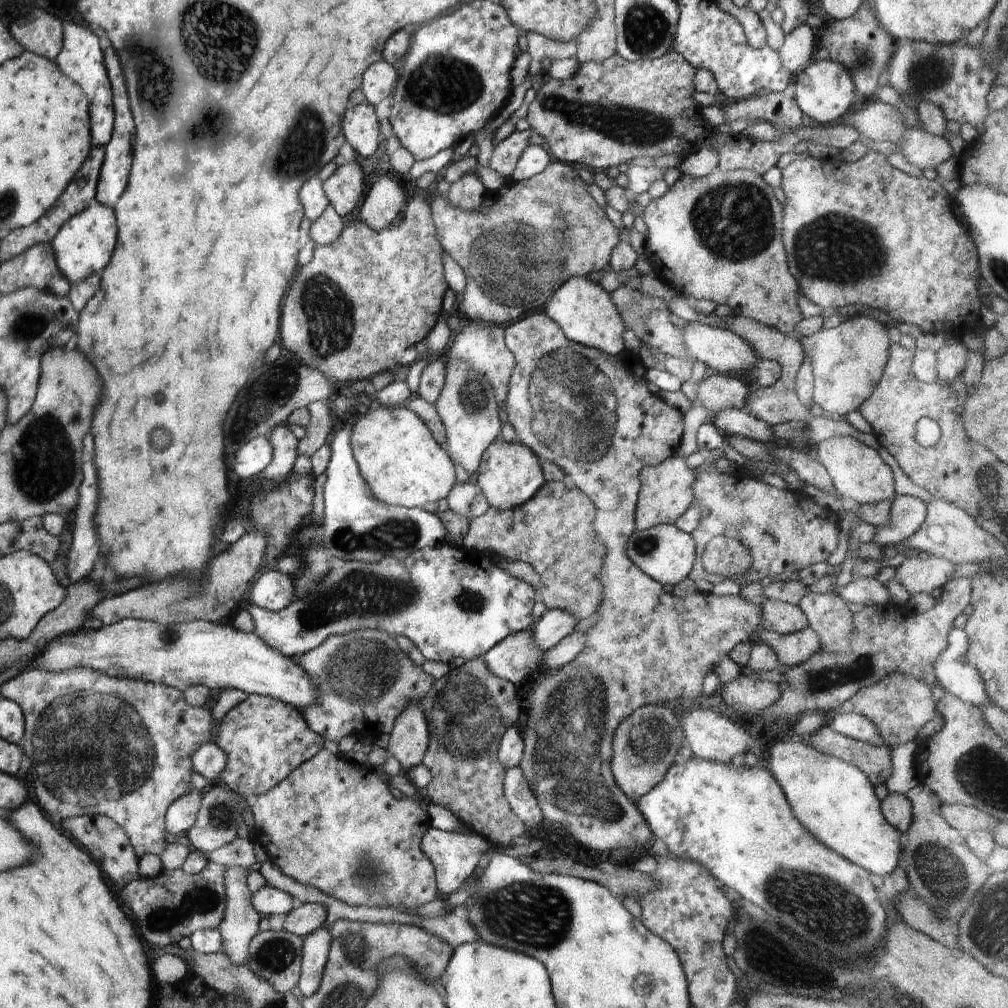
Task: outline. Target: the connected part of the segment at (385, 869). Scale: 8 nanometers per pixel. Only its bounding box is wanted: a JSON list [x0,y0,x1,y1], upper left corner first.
[251,749,438,909]

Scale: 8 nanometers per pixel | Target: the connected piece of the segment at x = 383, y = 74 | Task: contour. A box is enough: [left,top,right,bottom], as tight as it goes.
[362,62,397,107]

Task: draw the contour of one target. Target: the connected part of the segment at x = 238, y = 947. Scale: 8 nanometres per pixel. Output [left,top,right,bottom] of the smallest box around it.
[218,865,262,965]

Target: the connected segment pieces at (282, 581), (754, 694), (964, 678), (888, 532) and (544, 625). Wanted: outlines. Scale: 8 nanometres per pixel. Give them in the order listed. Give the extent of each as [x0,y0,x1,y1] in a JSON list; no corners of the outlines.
[[250,570,295,612],[721,674,781,713],[935,626,992,708],[874,495,927,547],[532,609,577,652]]

